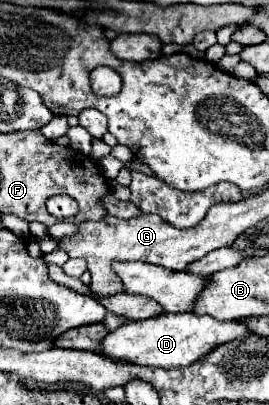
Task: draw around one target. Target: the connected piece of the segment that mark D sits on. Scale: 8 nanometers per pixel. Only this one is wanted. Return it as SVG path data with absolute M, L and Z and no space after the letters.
M189 312L185 314L159 314L155 318L129 322L113 332L109 332L103 338L101 354L115 358L115 360L129 360L135 364L145 366L161 366L161 368L181 368L189 366L195 360L201 360L209 352L213 352L217 346L241 340L245 336L251 336L253 330L249 330L247 322L241 320L227 320L219 322L211 316L193 316Z

